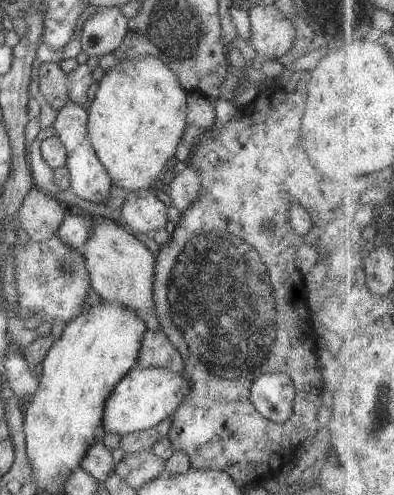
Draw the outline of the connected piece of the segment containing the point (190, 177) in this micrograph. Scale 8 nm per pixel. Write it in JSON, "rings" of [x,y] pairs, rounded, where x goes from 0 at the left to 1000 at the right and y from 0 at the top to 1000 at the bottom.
{"rings":[[[467,329],[452,337],[447,356],[419,370],[416,384],[459,432],[503,400],[510,378],[505,352]]]}

